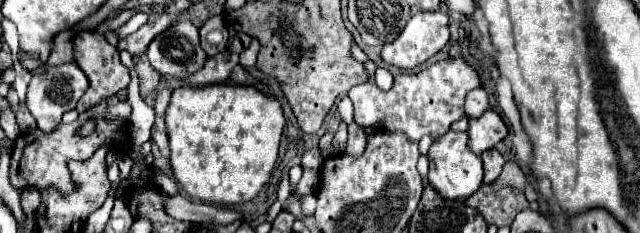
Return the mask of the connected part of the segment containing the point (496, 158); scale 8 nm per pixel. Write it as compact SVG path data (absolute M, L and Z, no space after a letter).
M486 150L482 154L482 162L484 162L484 184L494 182L494 178L498 178L502 166L504 166L504 158L498 150Z

